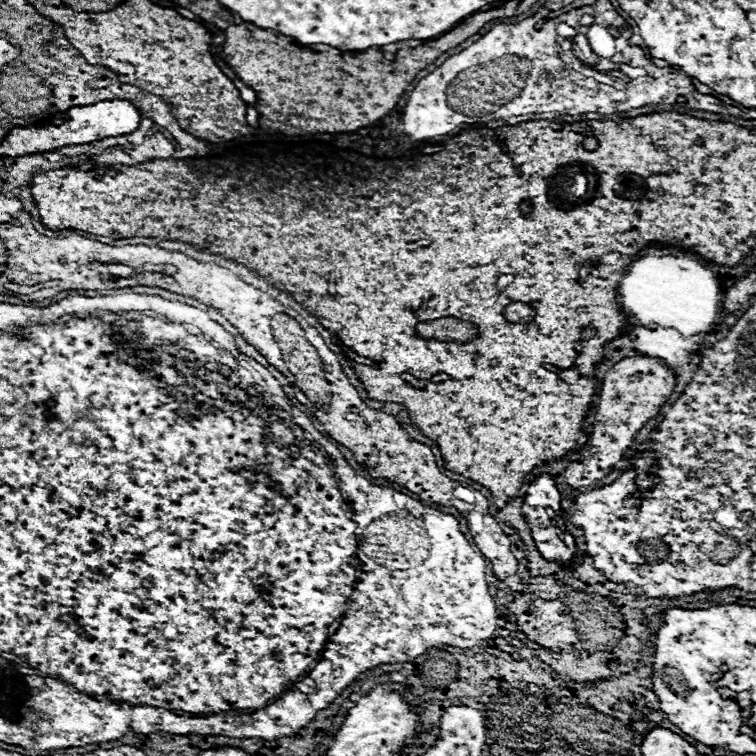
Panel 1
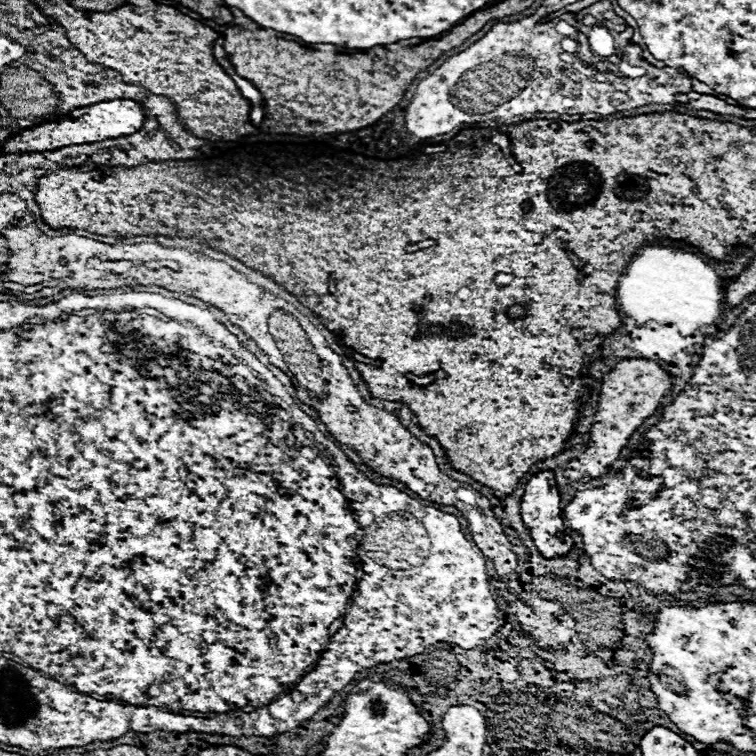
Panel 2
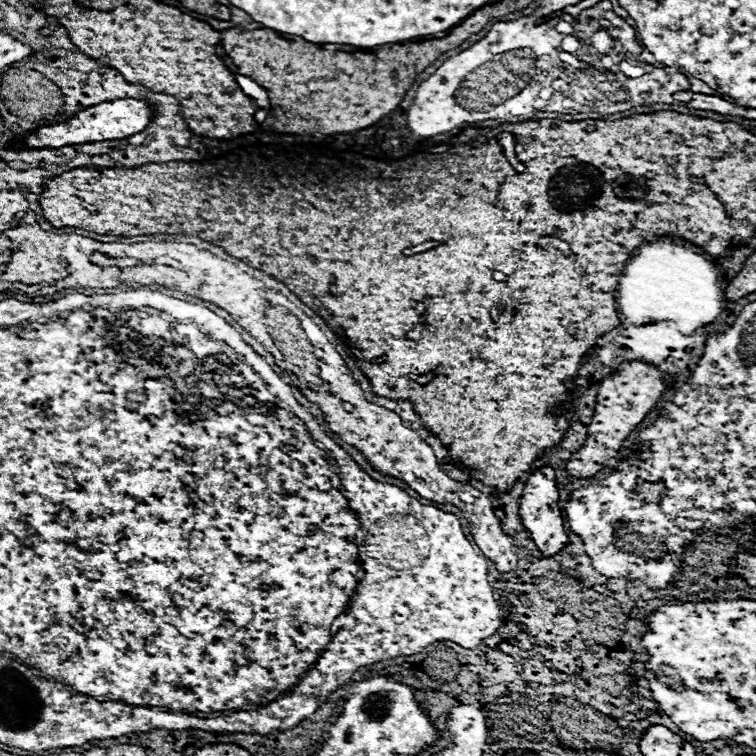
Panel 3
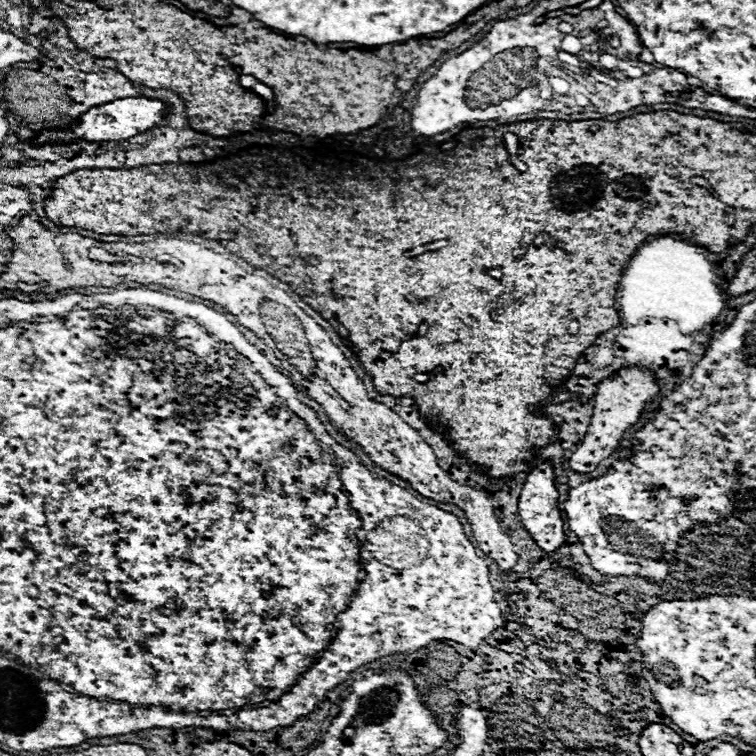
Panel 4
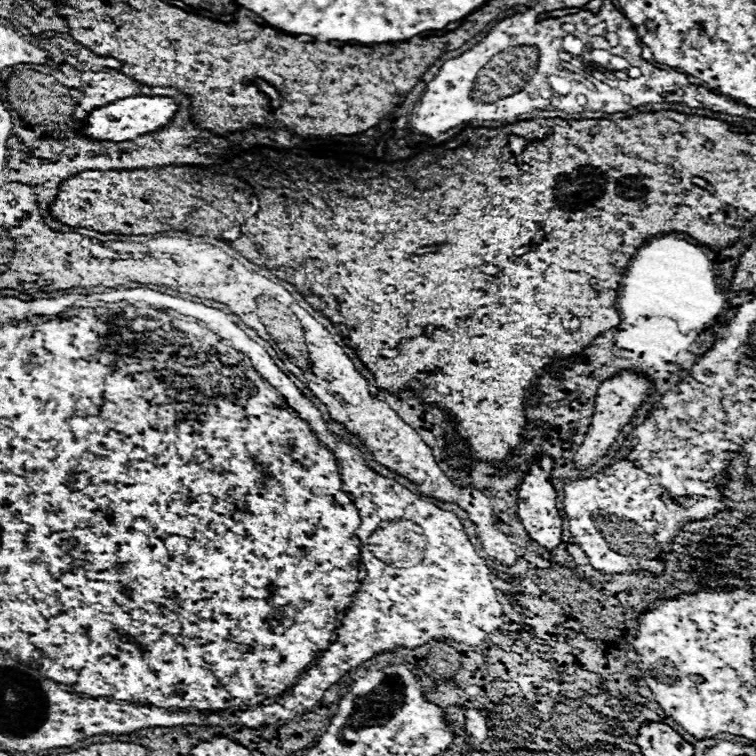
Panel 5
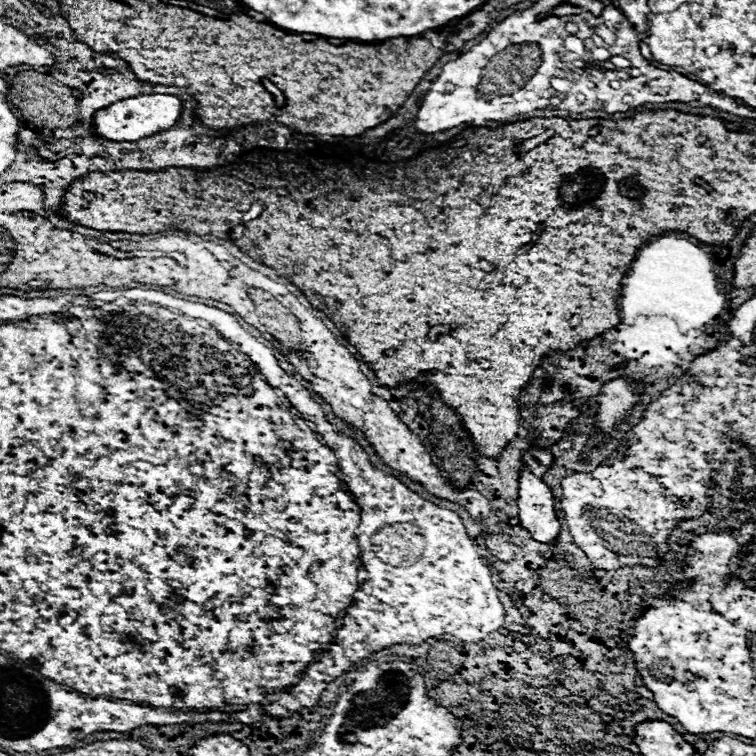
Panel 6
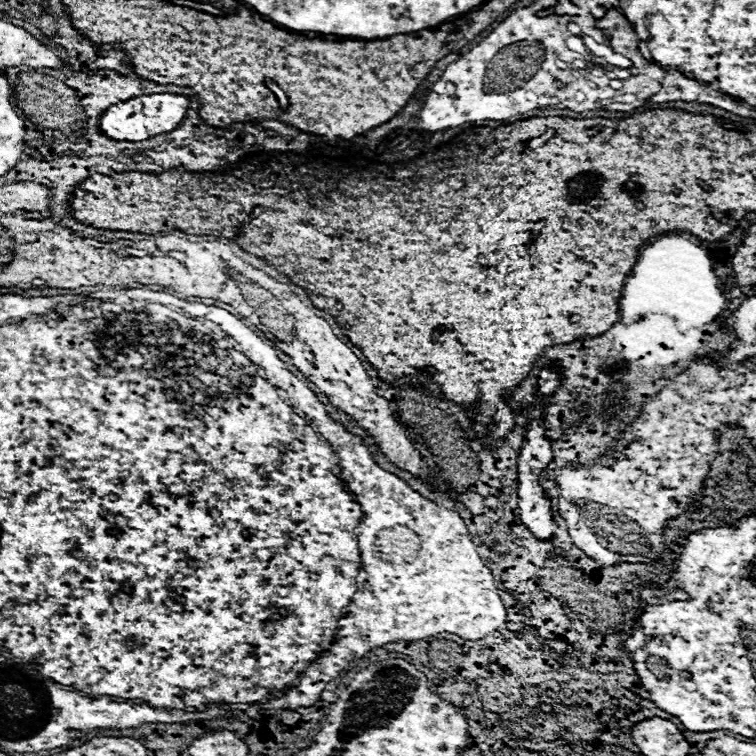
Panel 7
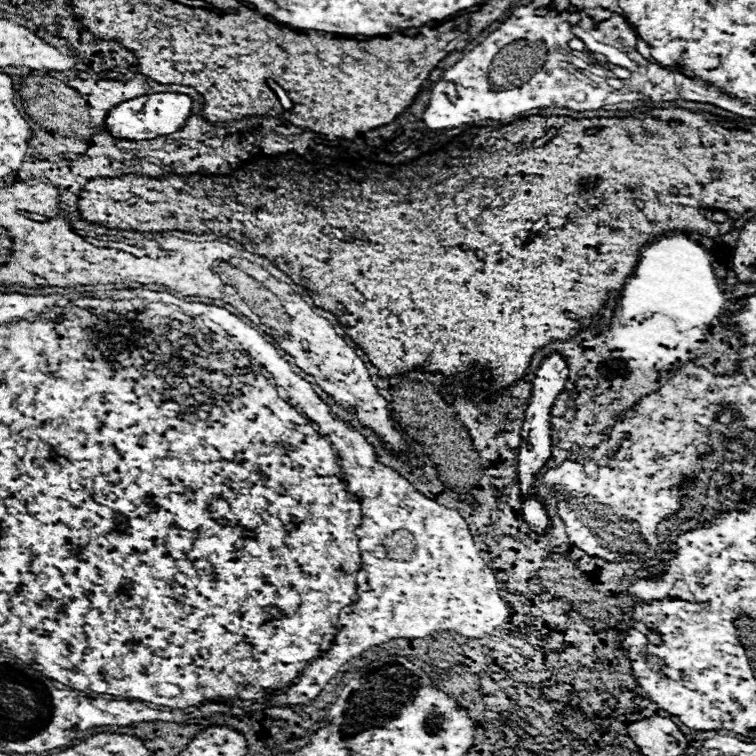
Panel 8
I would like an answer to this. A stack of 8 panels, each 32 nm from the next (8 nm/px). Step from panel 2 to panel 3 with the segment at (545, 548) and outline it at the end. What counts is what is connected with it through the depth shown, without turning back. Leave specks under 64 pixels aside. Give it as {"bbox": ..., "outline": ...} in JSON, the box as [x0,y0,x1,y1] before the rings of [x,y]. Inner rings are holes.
{"bbox":[520,468,570,556],"outline":[[[538,468],[534,474],[530,474],[528,482],[524,484],[522,498],[520,498],[520,518],[522,518],[522,524],[526,526],[526,530],[530,532],[534,544],[538,546],[538,550],[544,556],[554,556],[570,544],[570,538],[564,532],[564,518],[562,518],[562,510],[560,510],[558,502],[560,502],[560,498],[558,498],[558,488],[556,488],[556,480],[554,480],[554,470]]]}

